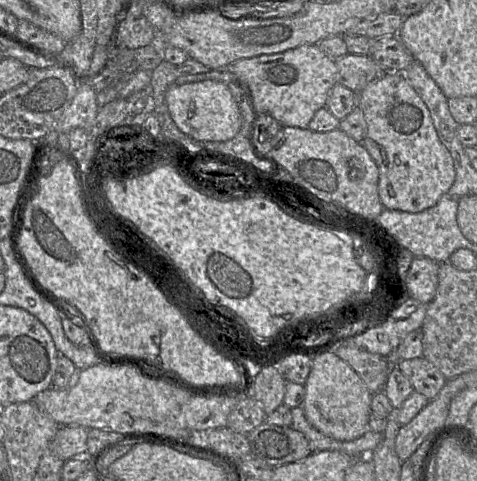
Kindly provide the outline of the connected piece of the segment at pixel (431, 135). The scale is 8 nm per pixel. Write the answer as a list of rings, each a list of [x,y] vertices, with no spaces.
[[[384,74],[356,94],[367,124],[362,144],[378,167],[378,194],[384,208],[418,213],[434,206],[449,191],[456,173],[424,101],[400,74]]]

